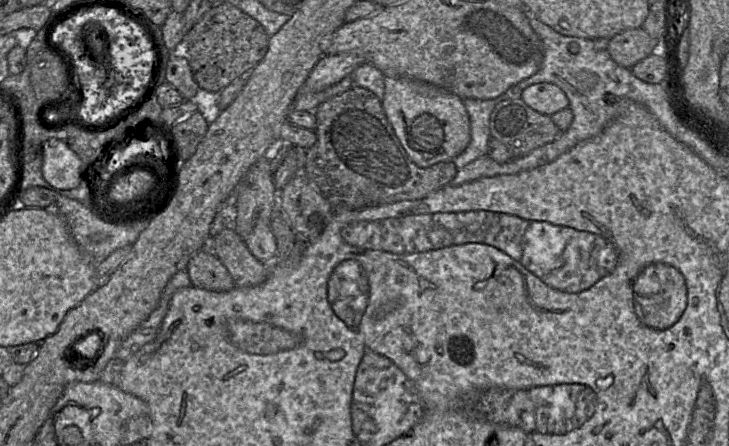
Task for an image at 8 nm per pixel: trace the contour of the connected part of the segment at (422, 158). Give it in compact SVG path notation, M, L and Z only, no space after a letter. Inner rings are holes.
M385 77L385 92L381 100L385 115L409 159L418 167L427 168L454 160L471 140L470 121L463 99L433 84L411 78Z

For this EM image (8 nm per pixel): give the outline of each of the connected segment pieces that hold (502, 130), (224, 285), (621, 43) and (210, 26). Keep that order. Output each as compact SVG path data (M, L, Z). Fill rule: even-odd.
M521 98L499 102L491 113L489 127L491 137L501 141L508 148L511 159L527 155L556 140L562 133L551 116L533 110Z
M200 249L186 268L193 286L216 292L228 291L236 284L227 268L210 249Z
M642 27L624 30L609 39L608 52L620 66L632 68L635 64L658 52L658 40Z
M232 3L213 4L182 40L182 52L188 59L201 92L219 92L234 79L252 69L267 52L269 36L262 25Z

